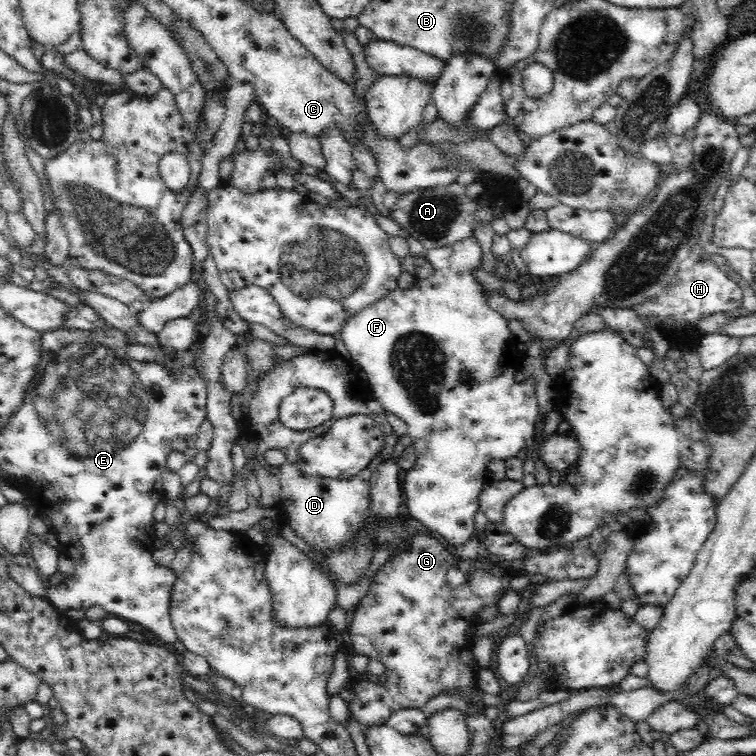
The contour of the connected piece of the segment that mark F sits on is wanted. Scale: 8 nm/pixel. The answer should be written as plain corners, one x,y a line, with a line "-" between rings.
472,237
456,242
454,247
432,249
426,256
434,267
434,274
430,278
416,280
414,285
407,289
396,288
386,298
363,307
358,314
350,317
340,330
342,340
340,349
353,364
360,364
367,376
366,381
369,383
373,398
380,402
384,410
392,412
396,418
400,418
404,424
407,424
407,435
413,440
413,448
416,452
416,464
410,471
407,471
406,480
404,480
404,502
407,503
410,516
424,523
432,532
436,532
436,536
454,553
476,534
477,502
482,489
489,482
488,465
494,460
506,463
509,459
517,458
520,452
525,449
530,450
536,445
536,422
538,422
540,409
537,404
537,395
534,392
533,379
528,378
522,382
516,382
514,379
516,372
520,370
519,363
524,356
521,351
522,342
508,331
508,319
500,316
496,310
487,307
485,301
487,291
483,290
481,284
472,278
471,272
481,266
482,252
476,239

